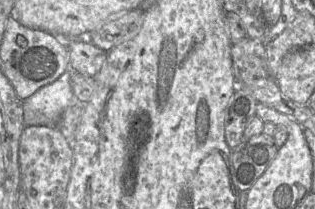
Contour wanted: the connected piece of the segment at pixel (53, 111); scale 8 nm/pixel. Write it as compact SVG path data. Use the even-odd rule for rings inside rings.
M69 69L54 82L41 87L23 101L25 126L55 126L62 113L73 105Z

